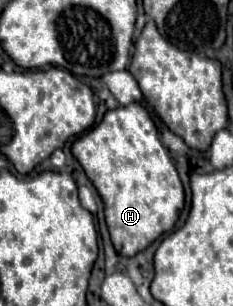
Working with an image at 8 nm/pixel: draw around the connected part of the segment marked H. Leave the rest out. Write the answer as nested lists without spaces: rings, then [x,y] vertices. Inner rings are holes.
[[[141,104],[107,110],[97,126],[71,144],[71,152],[105,204],[107,228],[119,254],[135,256],[175,226],[185,200],[183,184],[169,150],[161,144],[157,128]]]

